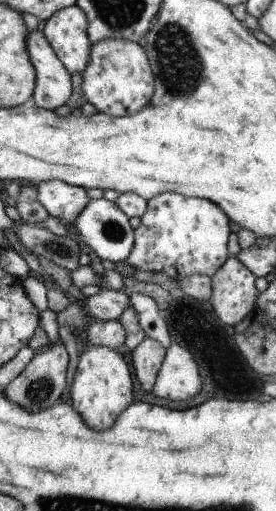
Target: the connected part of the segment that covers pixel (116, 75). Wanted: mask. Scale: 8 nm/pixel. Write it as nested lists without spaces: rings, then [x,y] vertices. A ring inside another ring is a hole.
[[[106,39],[92,43],[92,59],[89,67],[82,73],[82,89],[88,103],[96,107],[96,111],[112,117],[126,117],[145,112],[145,106],[153,101],[155,81],[152,77],[150,61],[146,59],[140,42],[128,39]],[[114,85],[116,85],[116,107],[114,107]],[[98,91],[104,93],[104,105],[98,109]],[[122,107],[122,109],[118,109]]]

